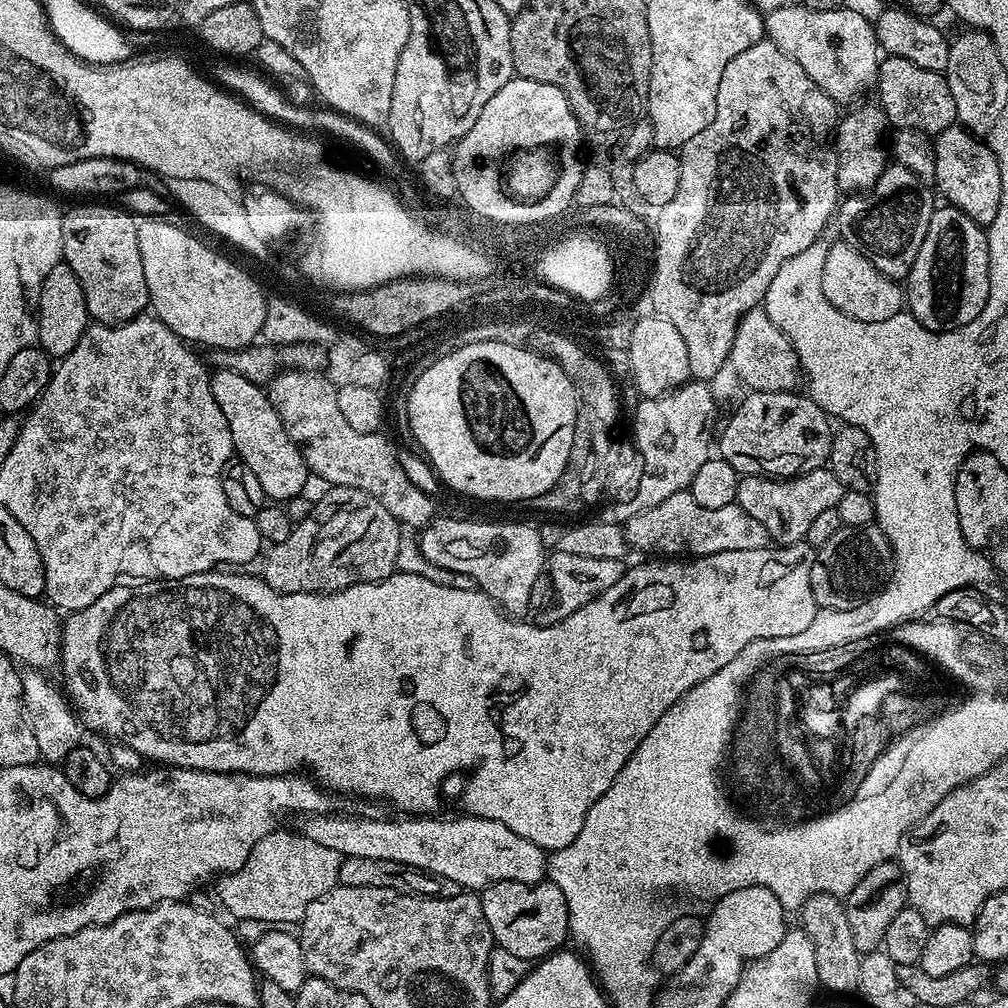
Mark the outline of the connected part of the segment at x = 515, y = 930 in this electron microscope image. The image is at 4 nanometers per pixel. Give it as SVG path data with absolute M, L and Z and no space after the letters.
M494 882L479 893L486 926L490 926L495 947L529 962L539 962L553 952L559 952L569 943L568 907L562 890L551 882Z

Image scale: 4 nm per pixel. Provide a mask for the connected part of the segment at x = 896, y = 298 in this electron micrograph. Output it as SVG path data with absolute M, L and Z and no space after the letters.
M843 242L835 243L828 244L826 266L822 266L822 294L826 294L830 306L850 318L858 318L858 322L886 322L886 318L897 316L906 304L905 289L897 281L886 278L886 274L882 274L866 257L858 254L858 250Z

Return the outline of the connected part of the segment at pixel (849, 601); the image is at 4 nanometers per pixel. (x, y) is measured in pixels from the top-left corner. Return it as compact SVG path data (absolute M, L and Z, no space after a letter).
M842 526L838 534L833 534L821 548L815 549L810 570L810 590L816 599L817 609L850 610L873 595L882 578L891 573L890 542L882 534L871 536L870 533L868 528Z

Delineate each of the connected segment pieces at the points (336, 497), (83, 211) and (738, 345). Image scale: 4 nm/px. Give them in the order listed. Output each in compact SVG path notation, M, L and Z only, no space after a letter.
M344 484L329 487L320 496L320 501L304 516L304 521L293 527L286 542L278 542L267 549L264 560L265 580L275 592L337 592L355 584L369 584L384 580L396 571L396 559L402 543L402 525L396 521L366 490L348 488Z
M80 204L77 208L67 209L64 212L64 221L62 222L62 234L64 235L64 254L63 263L70 266L74 278L82 282L82 294L86 298L86 310L89 317L98 324L125 324L127 320L133 320L135 316L141 315L149 307L148 287L146 286L146 270L142 270L142 254L138 254L138 230L136 225L137 217L132 217L130 213L123 212L120 208L111 208L108 204Z
M760 306L751 308L741 318L738 330L734 334L732 352L728 355L728 364L736 371L737 378L745 384L745 389L753 392L790 392L797 387L796 383L799 380L801 383L802 380L800 359L796 357L794 346L786 338L786 334L782 334L782 330L778 330L778 326L774 326L774 322L770 322L770 318Z

